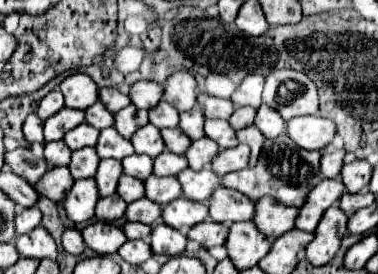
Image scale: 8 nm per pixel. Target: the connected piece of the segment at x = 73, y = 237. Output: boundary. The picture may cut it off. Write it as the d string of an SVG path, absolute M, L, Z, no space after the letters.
M66 229L62 233L62 247L64 247L64 251L68 251L72 255L80 255L86 249L84 239L82 239L80 231L76 231L76 229Z

